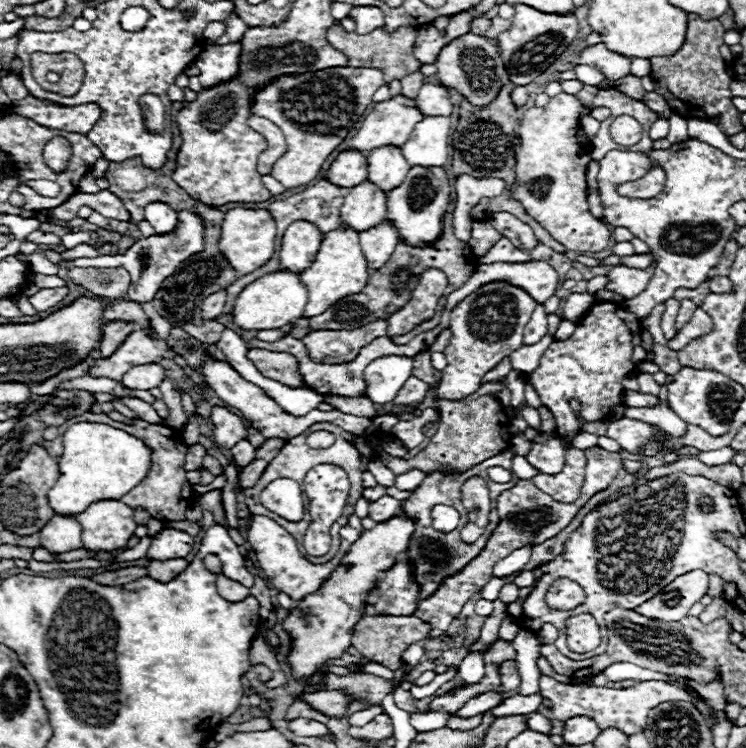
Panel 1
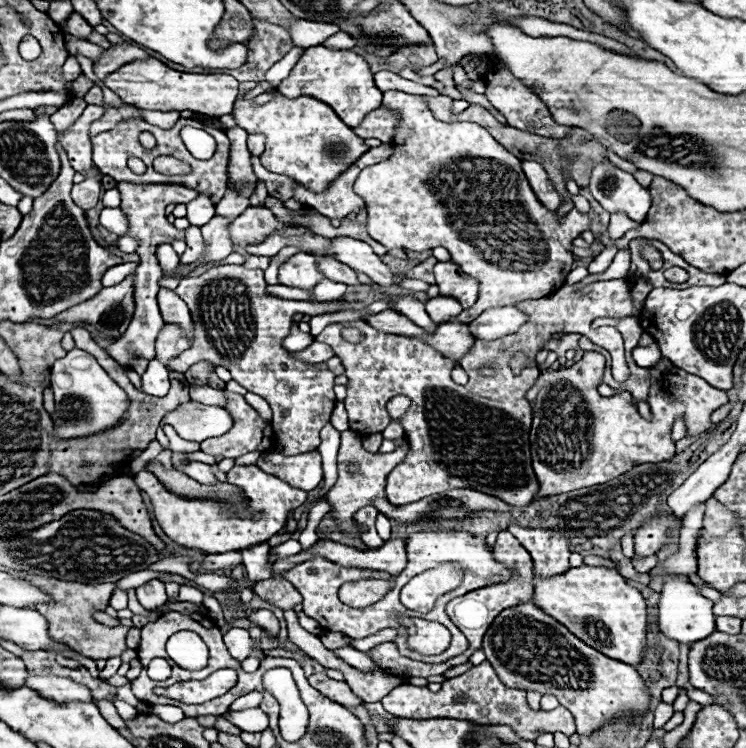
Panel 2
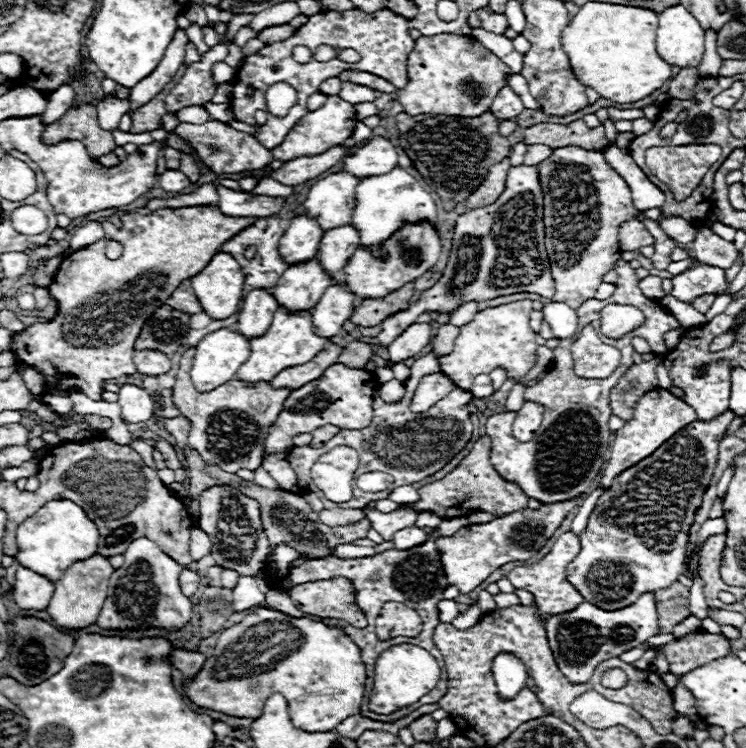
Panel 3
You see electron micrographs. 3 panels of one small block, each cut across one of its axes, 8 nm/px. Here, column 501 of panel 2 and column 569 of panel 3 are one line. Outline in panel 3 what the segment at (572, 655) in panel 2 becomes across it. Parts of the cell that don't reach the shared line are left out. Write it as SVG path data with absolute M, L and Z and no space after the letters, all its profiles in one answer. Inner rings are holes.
M652 592L642 594L634 604L622 610L600 610L590 602L582 602L572 612L546 616L546 636L556 664L564 672L564 676L576 684L586 682L594 672L596 664L600 664L602 660L616 658L622 652L628 652L634 646L656 636L658 632L658 610Z

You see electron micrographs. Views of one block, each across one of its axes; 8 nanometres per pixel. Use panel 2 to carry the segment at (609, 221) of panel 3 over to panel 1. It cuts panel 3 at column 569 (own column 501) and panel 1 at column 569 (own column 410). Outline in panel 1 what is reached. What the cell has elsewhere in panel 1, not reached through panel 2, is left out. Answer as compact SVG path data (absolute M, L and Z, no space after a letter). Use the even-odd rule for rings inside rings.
M558 94L542 108L530 108L520 122L520 148L516 152L514 196L528 214L540 222L554 240L572 252L600 252L610 242L610 230L594 218L588 206L586 166L592 142L580 124L582 104L572 94Z

